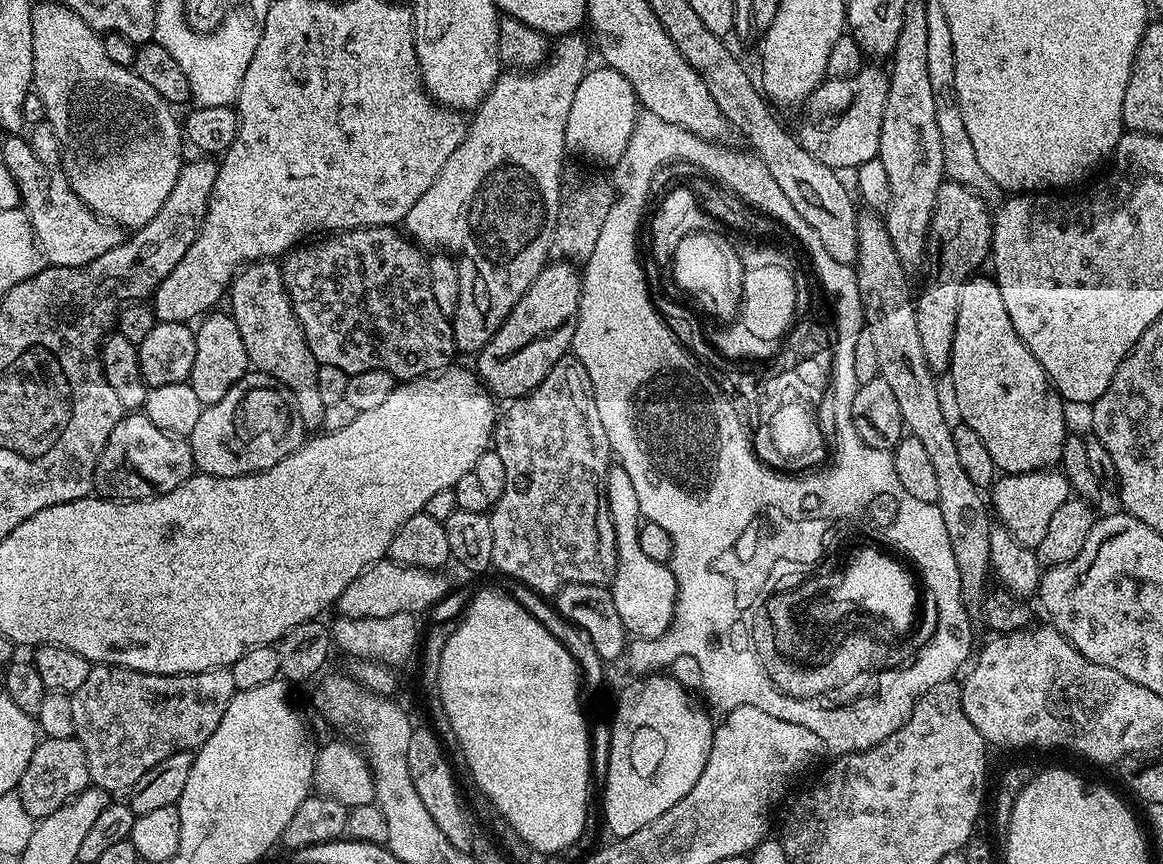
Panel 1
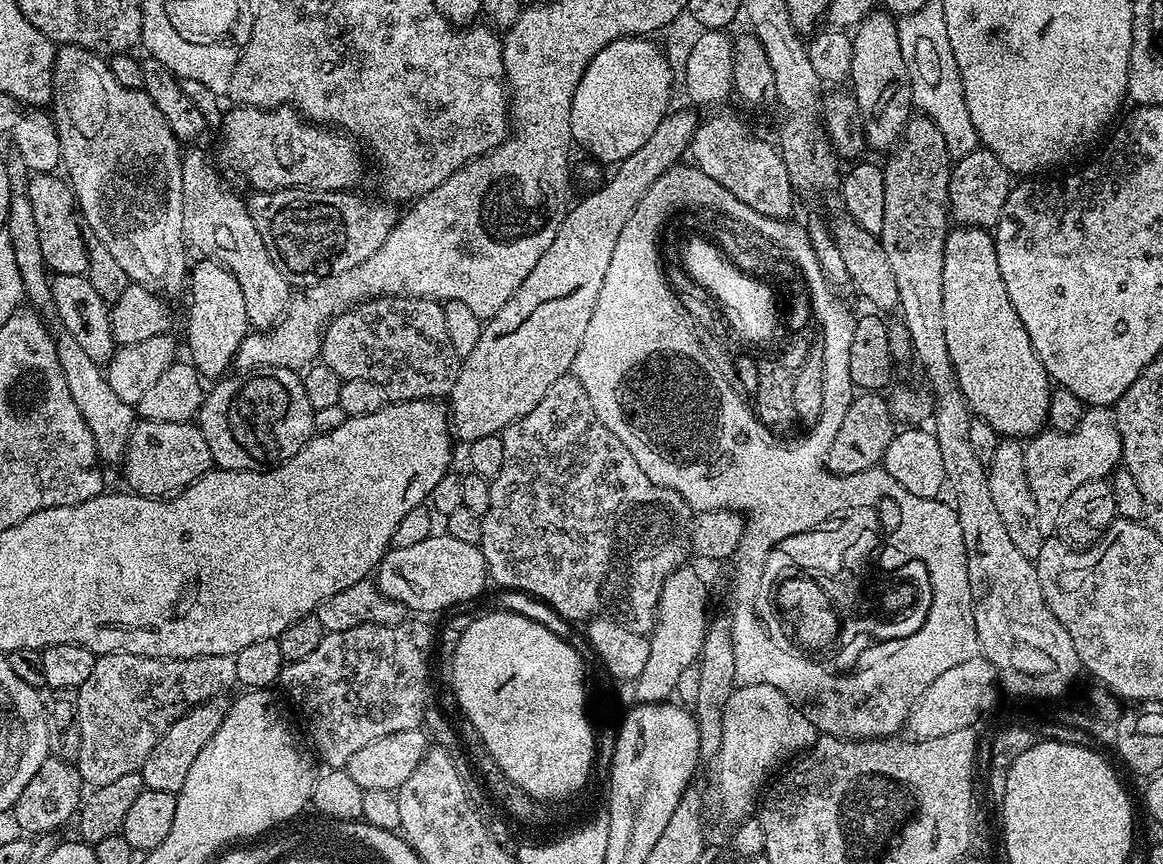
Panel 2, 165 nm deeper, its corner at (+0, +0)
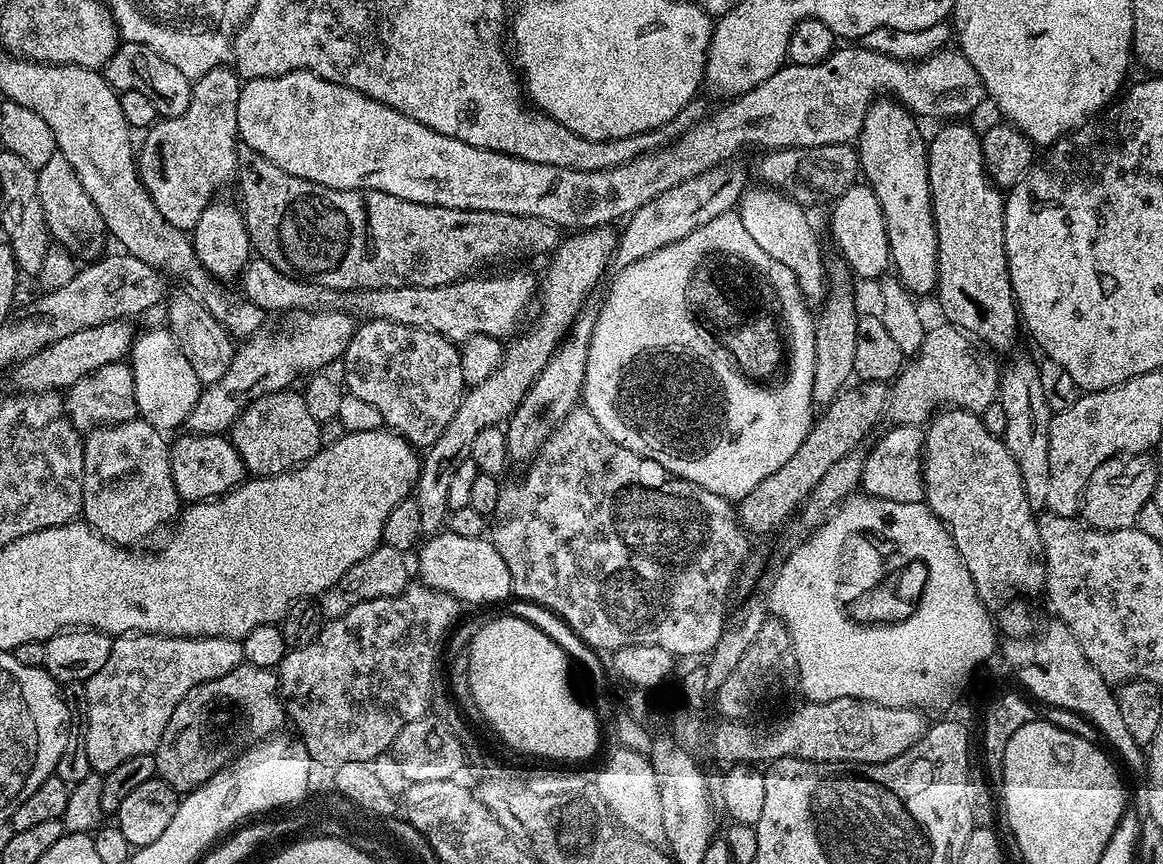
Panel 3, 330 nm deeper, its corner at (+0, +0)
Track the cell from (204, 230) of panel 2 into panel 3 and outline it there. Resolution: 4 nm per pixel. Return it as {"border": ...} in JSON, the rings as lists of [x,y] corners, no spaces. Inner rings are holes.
{"border":[[[231,67],[215,68],[203,78],[195,81],[190,94],[190,106],[183,114],[157,119],[151,128],[143,133],[144,141],[138,144],[138,171],[140,183],[150,195],[154,206],[166,218],[166,222],[175,228],[191,230],[195,228],[202,210],[217,199],[227,184],[236,179],[236,146],[238,143],[238,98],[242,81]]]}

